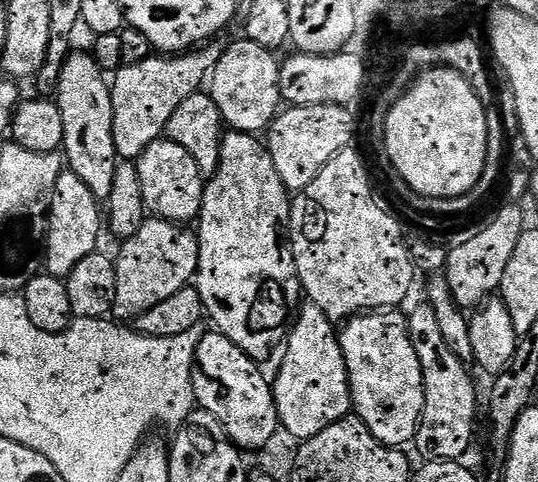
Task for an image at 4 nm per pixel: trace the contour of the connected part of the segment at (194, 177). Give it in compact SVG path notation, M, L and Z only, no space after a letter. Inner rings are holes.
M168 139L151 143L136 158L135 164L139 171L143 203L154 218L176 223L196 222L200 218L207 181L201 176L199 167L195 167L195 159L191 159L179 143Z

